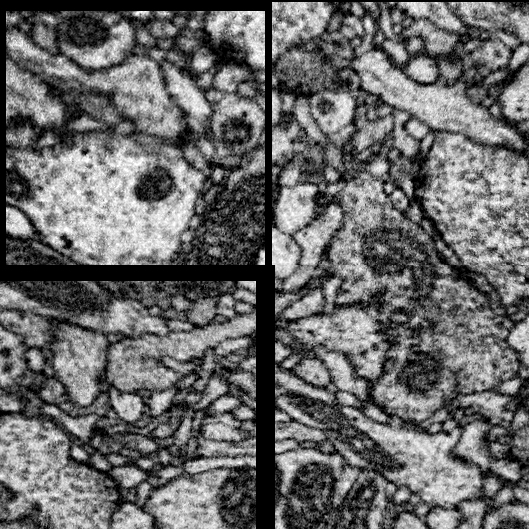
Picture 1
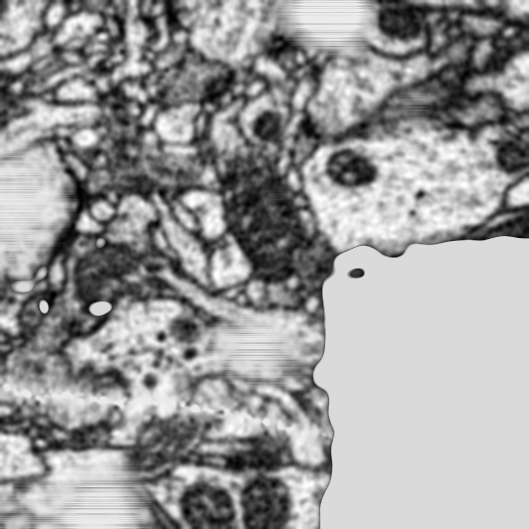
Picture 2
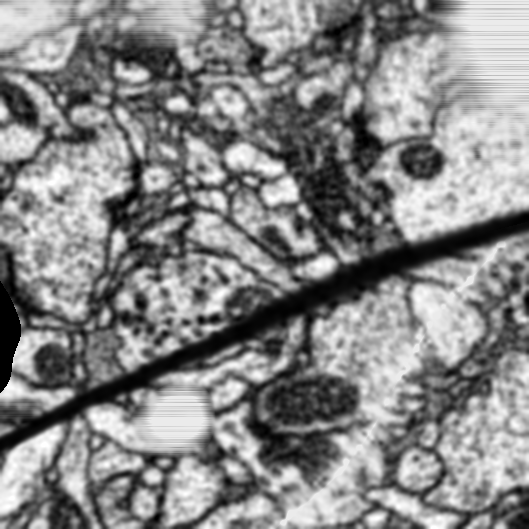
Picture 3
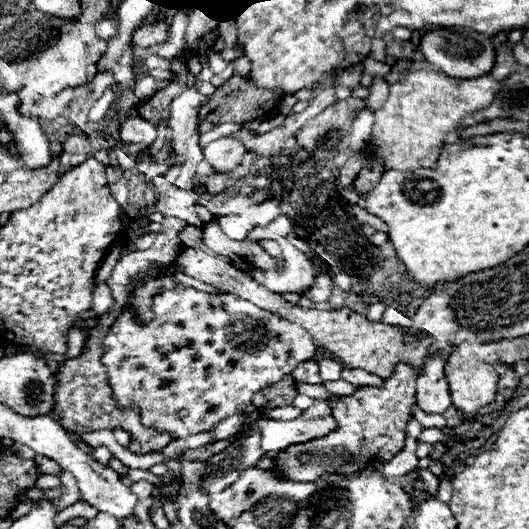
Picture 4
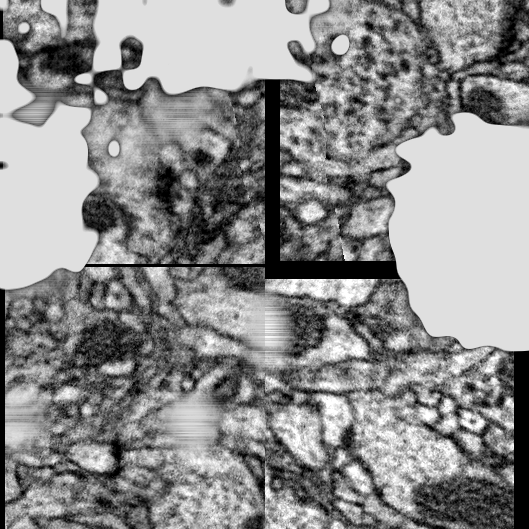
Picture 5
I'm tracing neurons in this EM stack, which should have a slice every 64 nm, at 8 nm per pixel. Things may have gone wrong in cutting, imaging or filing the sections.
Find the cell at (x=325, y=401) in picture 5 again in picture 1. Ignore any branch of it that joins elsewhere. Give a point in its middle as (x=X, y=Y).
(x=129, y=407)

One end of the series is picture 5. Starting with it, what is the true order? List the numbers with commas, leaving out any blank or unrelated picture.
5, 3, 4, 2, 1

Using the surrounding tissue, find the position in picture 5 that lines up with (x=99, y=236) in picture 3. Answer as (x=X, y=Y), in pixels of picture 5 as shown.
(x=160, y=513)

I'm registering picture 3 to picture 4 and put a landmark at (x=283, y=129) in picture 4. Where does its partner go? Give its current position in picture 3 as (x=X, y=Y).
(x=283, y=86)

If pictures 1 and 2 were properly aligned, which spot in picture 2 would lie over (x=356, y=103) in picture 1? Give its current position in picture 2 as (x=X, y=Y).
(x=151, y=117)

